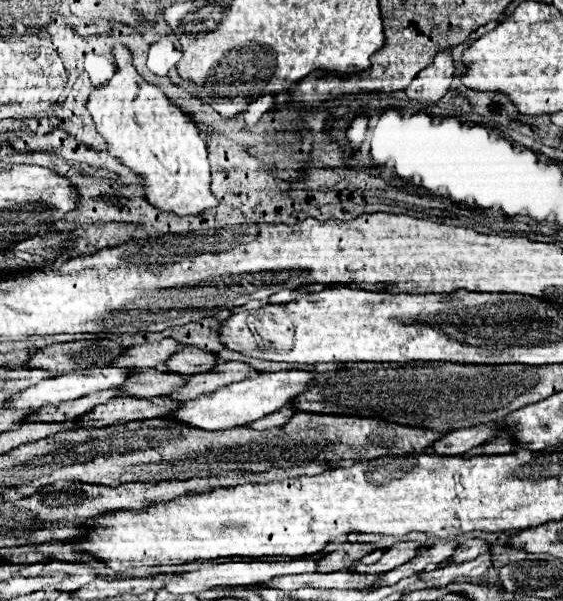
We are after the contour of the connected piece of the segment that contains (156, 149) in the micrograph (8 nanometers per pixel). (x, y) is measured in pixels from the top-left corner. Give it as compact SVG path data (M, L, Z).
M117 44L115 46L115 64L117 72L113 78L99 86L93 88L93 94L89 98L87 110L97 126L97 132L103 136L107 142L107 152L115 156L123 166L127 166L131 172L141 176L141 186L147 202L155 206L161 212L173 212L177 216L199 216L209 208L215 208L219 202L211 194L209 184L211 184L211 170L209 170L209 160L207 160L207 144L197 130L193 122L187 122L189 116L181 112L179 106L175 106L163 92L161 88L147 84L135 68L131 68L131 52L127 52L125 46Z

